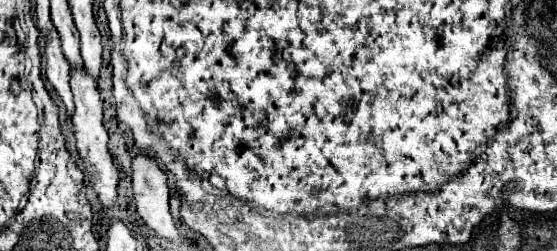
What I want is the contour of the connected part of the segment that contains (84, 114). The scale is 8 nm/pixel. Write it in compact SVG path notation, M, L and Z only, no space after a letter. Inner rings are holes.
M72 67L70 69L70 85L72 85L72 93L74 93L74 115L72 115L72 123L74 123L74 135L76 135L76 145L78 145L78 153L86 165L86 169L90 169L90 181L92 187L98 195L98 199L102 201L104 207L112 205L116 199L116 187L118 187L118 169L108 153L108 133L102 125L102 103L98 97L98 87L92 81L92 77L88 77L88 71L84 67Z

